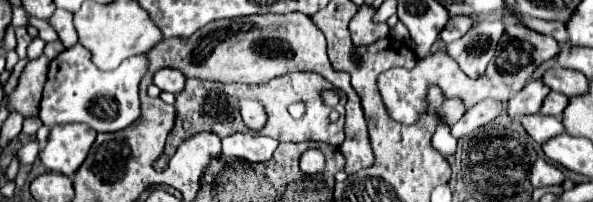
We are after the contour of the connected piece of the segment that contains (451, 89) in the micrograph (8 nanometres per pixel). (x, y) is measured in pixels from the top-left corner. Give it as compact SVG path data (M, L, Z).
M528 30L524 38L510 38L508 42L498 44L496 56L488 64L482 78L469 78L460 70L457 62L452 60L444 50L438 50L434 54L428 54L426 58L420 58L412 70L390 68L390 70L382 72L378 76L378 88L380 88L380 96L384 100L388 114L396 122L411 125L416 122L418 116L428 114L428 106L430 106L428 90L430 90L430 86L438 86L442 90L444 98L460 96L464 100L466 108L470 108L472 104L486 100L486 98L506 102L510 96L514 96L516 92L520 92L524 88L524 84L528 82L528 78L532 76L532 72L536 70L536 66L540 62L554 58L558 52L560 52L560 46L552 36L544 36L544 34L538 34L534 30Z

